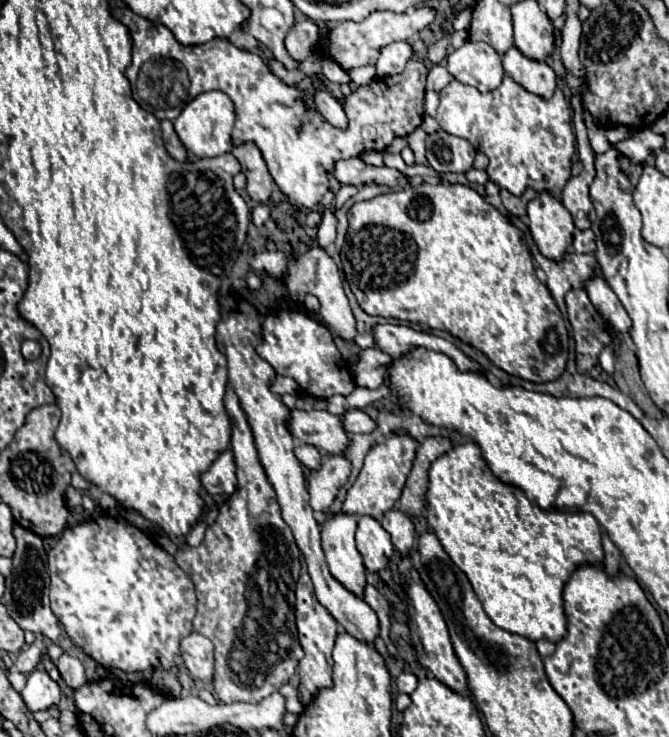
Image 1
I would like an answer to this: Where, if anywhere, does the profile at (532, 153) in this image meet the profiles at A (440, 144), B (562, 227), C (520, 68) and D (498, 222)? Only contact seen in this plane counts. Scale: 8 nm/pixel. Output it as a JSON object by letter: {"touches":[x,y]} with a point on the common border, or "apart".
{"A":{"touches":[460,137]},"B":{"touches":[550,193]},"C":{"touches":[528,90]},"D":"apart"}

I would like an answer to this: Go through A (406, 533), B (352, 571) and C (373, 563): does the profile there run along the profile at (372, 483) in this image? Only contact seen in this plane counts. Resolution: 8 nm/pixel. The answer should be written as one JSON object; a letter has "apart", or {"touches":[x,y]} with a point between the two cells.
{"A":{"touches":[386,512]},"B":{"touches":[349,513]},"C":{"touches":[370,517]}}

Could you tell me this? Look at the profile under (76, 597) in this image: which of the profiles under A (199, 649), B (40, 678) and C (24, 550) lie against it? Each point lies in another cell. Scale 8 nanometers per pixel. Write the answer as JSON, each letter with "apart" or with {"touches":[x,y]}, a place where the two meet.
{"A":{"touches":[180,650]},"B":"apart","C":{"touches":[74,643]}}

